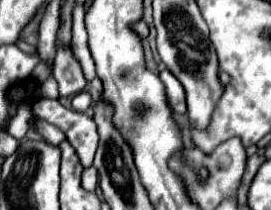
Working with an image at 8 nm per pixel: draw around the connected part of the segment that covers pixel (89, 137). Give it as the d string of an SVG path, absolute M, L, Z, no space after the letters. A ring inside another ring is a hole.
M57 99L37 101L33 105L33 115L49 121L51 125L59 127L65 133L67 141L77 151L77 157L81 159L83 167L93 165L93 155L97 151L99 135L97 135L97 127L91 117L63 107Z

